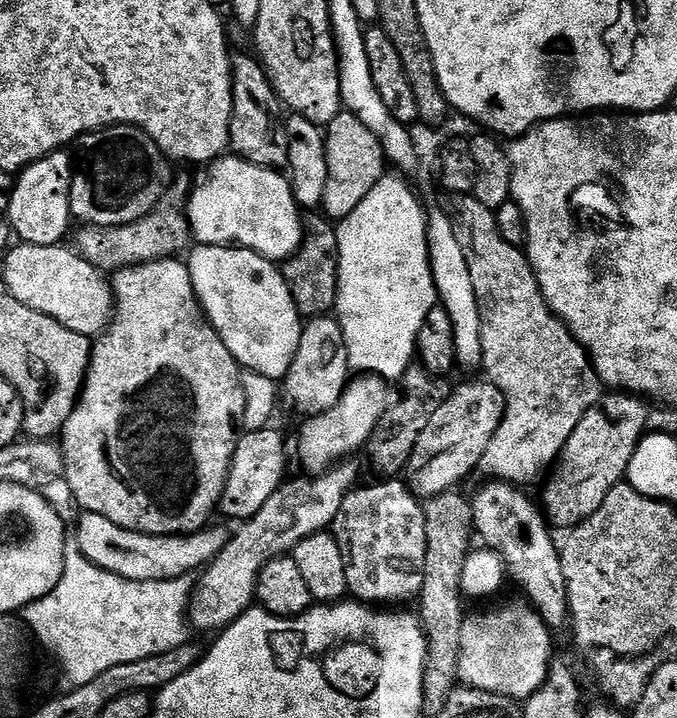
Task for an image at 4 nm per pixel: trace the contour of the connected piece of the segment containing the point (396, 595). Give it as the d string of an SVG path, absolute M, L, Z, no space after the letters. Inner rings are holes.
M384 478L376 483L380 484L357 486L346 494L330 531L336 537L338 550L342 550L349 593L369 606L404 606L407 600L419 597L423 586L427 552L424 505L412 495L403 479Z

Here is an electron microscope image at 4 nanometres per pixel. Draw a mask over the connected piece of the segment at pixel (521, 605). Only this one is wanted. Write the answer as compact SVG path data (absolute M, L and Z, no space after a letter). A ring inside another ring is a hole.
M519 599L504 600L501 604L486 609L485 612L476 612L473 616L471 613L465 619L462 626L459 679L467 687L510 696L517 702L523 702L547 682L554 657L552 657L553 633L531 603L527 599Z

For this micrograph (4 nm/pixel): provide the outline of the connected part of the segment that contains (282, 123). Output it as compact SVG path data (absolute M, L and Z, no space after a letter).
M236 50L231 53L232 57L232 117L230 118L230 138L228 139L228 143L230 145L231 151L235 153L235 155L242 157L244 160L249 160L250 162L254 162L258 166L262 166L263 168L275 168L277 170L284 170L288 168L288 138L286 135L286 120L282 115L280 117L280 112L282 113L282 105L280 99L276 97L276 91L274 90L274 86L270 82L270 78L268 77L268 71L264 69L263 64L260 63L259 59L251 51L248 52L240 52L244 50Z

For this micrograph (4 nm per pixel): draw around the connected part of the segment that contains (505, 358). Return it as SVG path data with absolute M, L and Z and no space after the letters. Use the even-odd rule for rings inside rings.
M472 194L461 195L457 200L460 201L454 211L456 233L462 254L466 254L466 266L470 266L470 282L474 282L474 298L478 298L478 314L482 318L482 372L489 382L502 390L504 399L504 417L494 438L490 438L490 446L486 446L486 454L482 454L479 471L485 472L485 477L524 486L543 468L551 469L557 463L570 434L574 434L574 426L599 405L600 376L588 359L588 352L548 309L525 249L502 238L495 211L482 206Z

